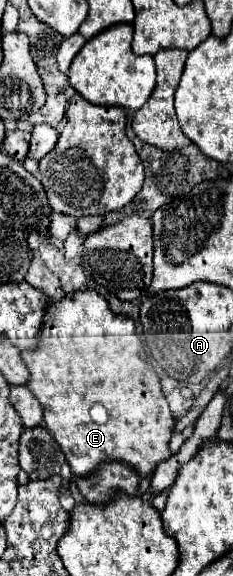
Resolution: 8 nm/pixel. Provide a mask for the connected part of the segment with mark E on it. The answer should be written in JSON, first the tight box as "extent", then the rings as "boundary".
{"extent":[22,291,174,477],"boundary":[[[96,291],[68,293],[62,301],[52,303],[46,311],[38,347],[34,351],[24,351],[22,359],[30,371],[28,389],[44,411],[44,427],[62,447],[76,477],[88,477],[98,465],[112,461],[122,461],[134,467],[140,477],[146,477],[154,473],[158,463],[172,457],[168,443],[174,429],[174,417],[160,389],[160,377],[148,363],[134,321],[114,315],[106,299]]]}

